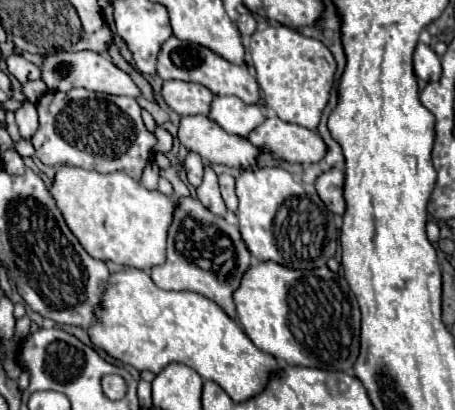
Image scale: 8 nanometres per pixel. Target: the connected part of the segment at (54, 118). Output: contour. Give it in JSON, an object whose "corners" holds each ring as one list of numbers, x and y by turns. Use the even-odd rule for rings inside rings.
{"corners":[[73,88,69,92,47,92,37,102,37,112,39,130,33,134,31,142,37,150,35,156,43,164,69,164,101,174,125,172,141,182,141,174,153,158,157,138,145,128,137,100]]}

